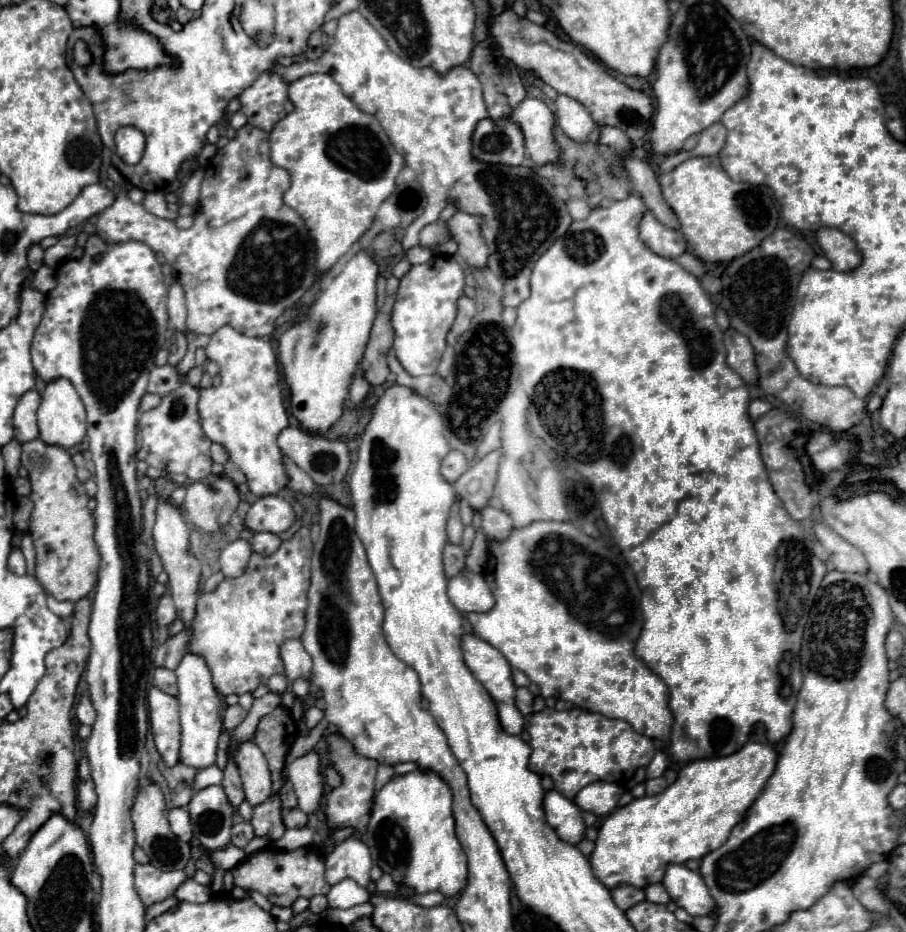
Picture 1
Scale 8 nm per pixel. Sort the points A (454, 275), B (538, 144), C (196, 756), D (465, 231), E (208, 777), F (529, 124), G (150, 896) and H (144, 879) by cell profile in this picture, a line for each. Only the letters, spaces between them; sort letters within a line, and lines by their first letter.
A
B F
C
D
E
G H

